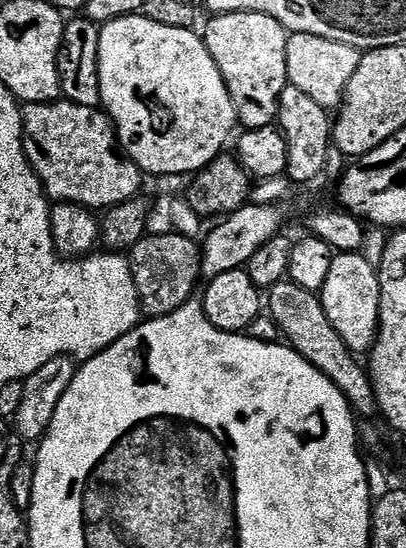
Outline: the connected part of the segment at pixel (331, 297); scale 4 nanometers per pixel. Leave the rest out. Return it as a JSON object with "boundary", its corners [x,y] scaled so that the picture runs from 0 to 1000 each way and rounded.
{"boundary":[[[830,460],[813,480],[813,502],[783,540],[823,604],[842,611],[842,626],[869,648],[904,646],[926,628],[936,597],[936,500],[929,485],[897,471],[894,460]]]}

